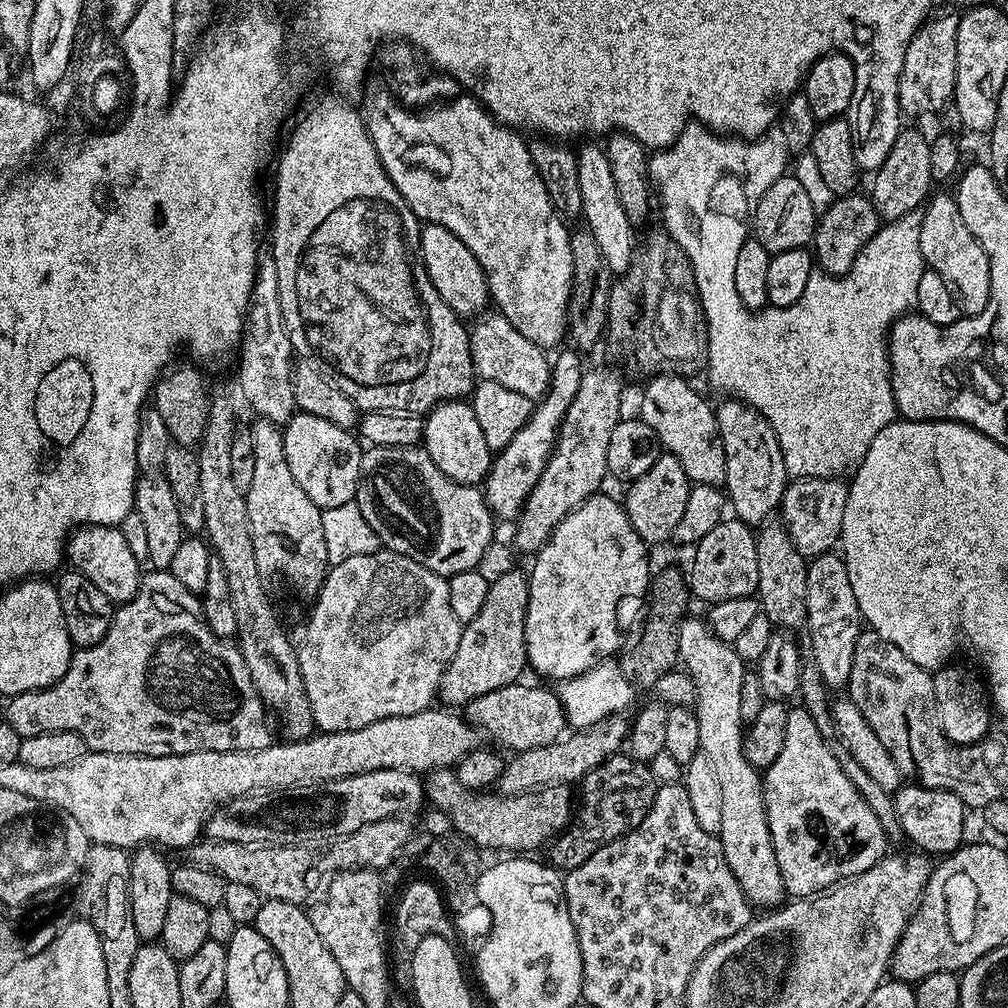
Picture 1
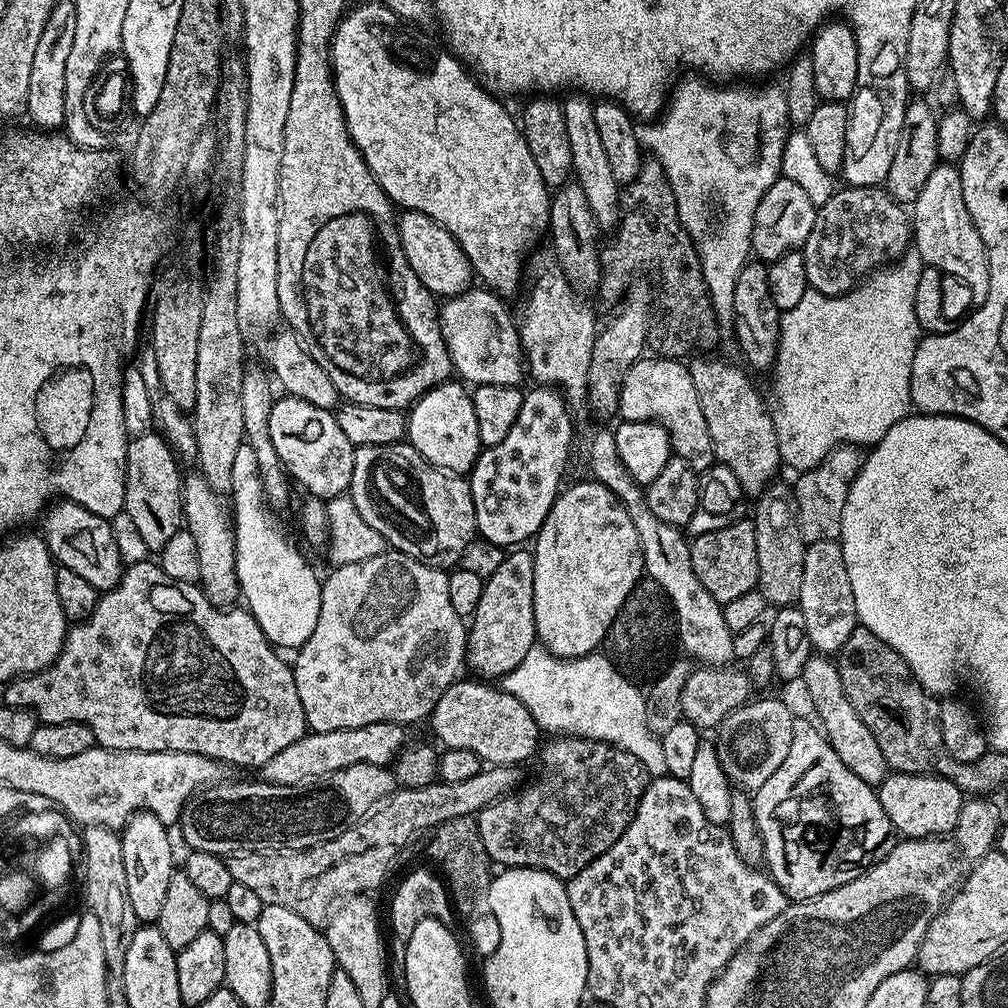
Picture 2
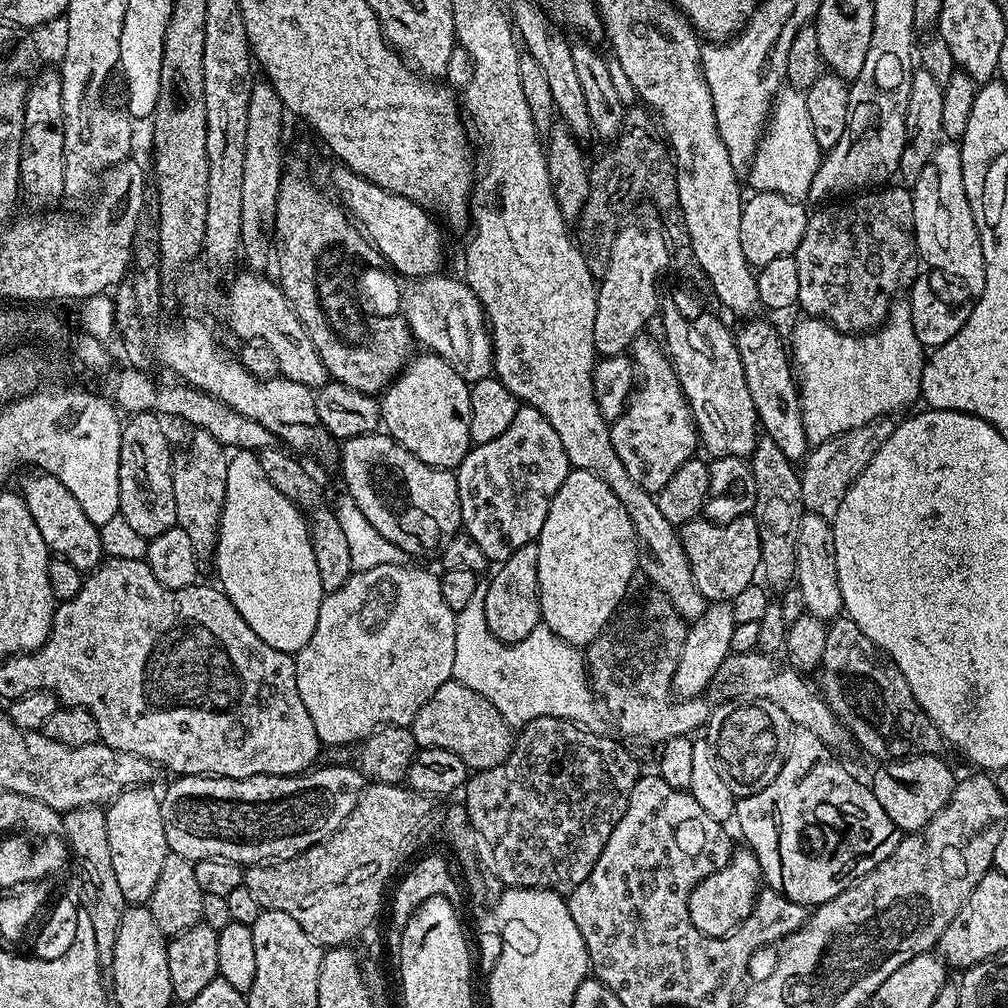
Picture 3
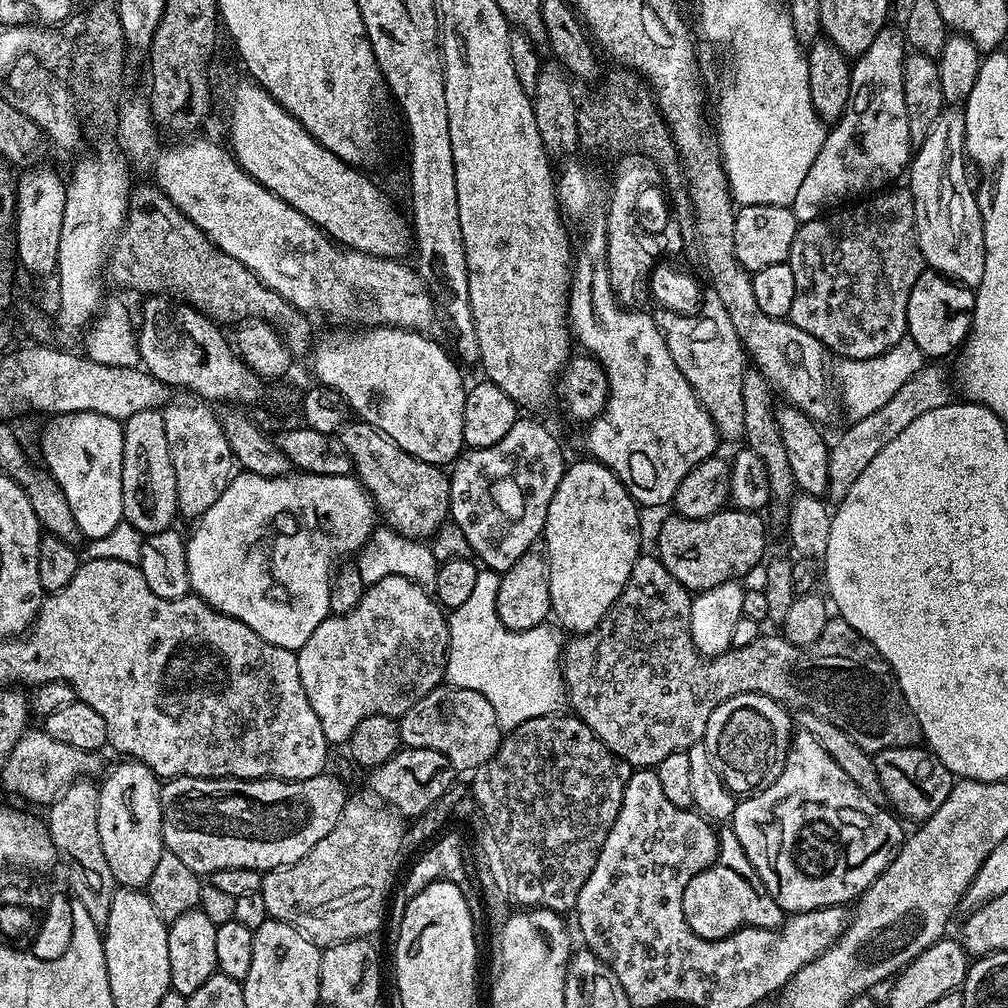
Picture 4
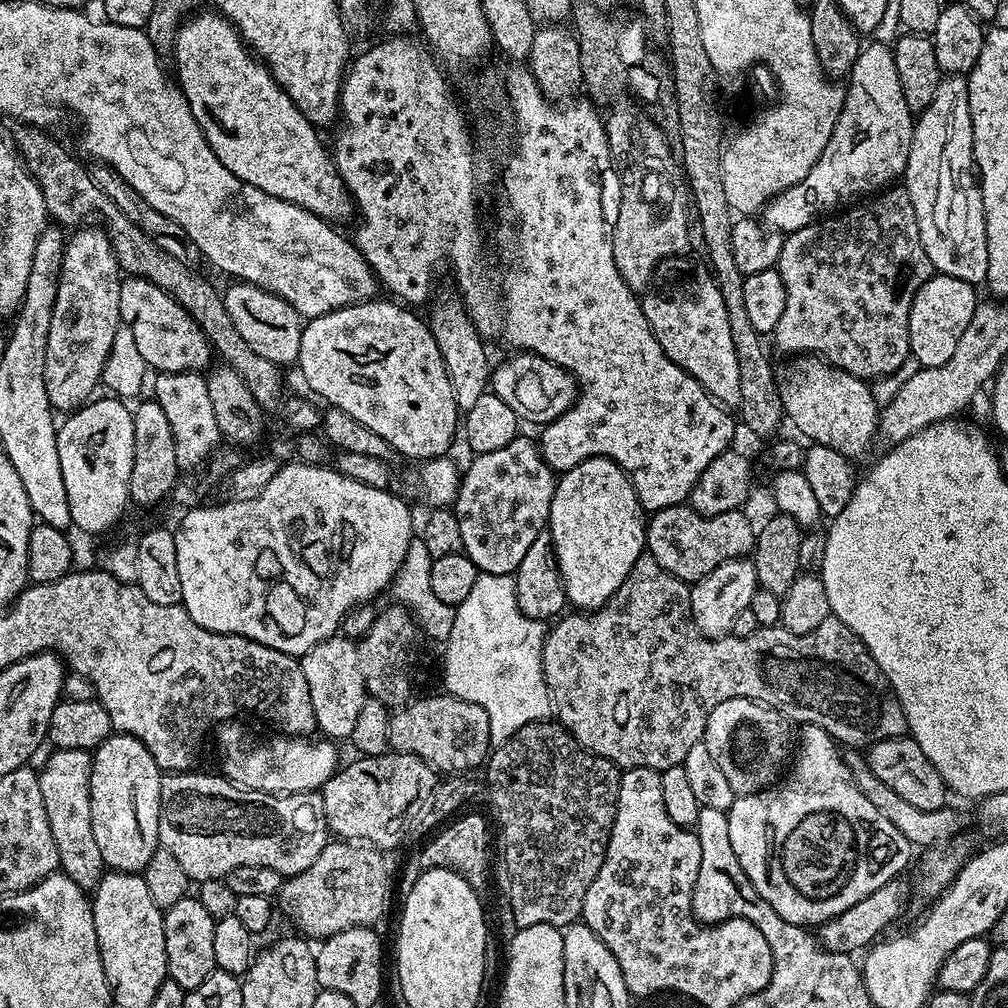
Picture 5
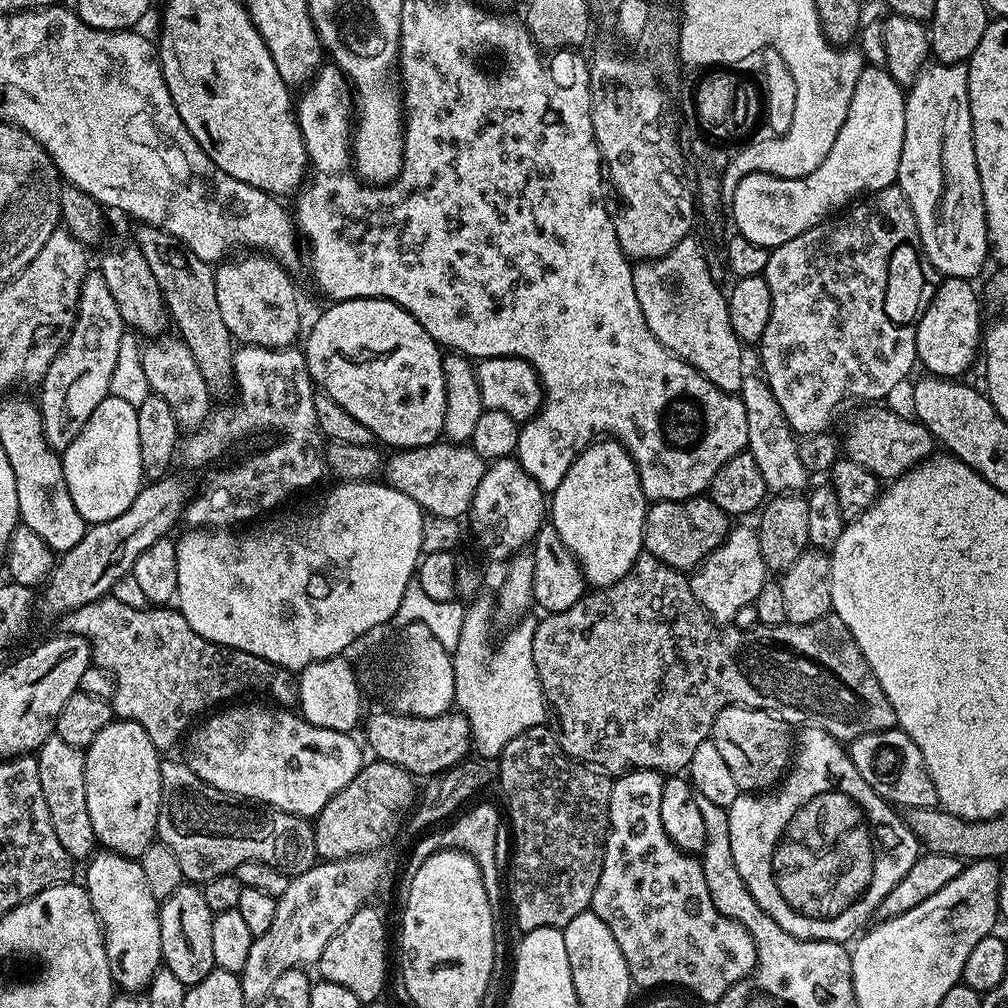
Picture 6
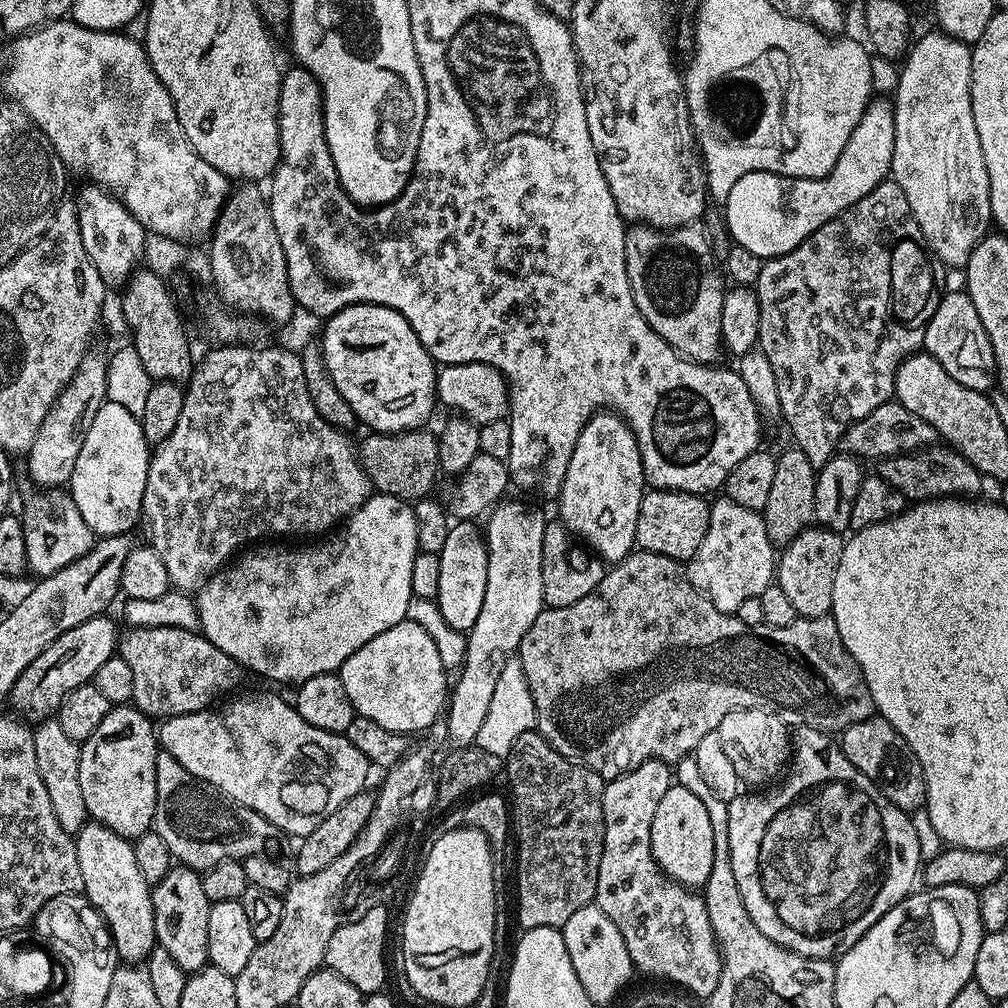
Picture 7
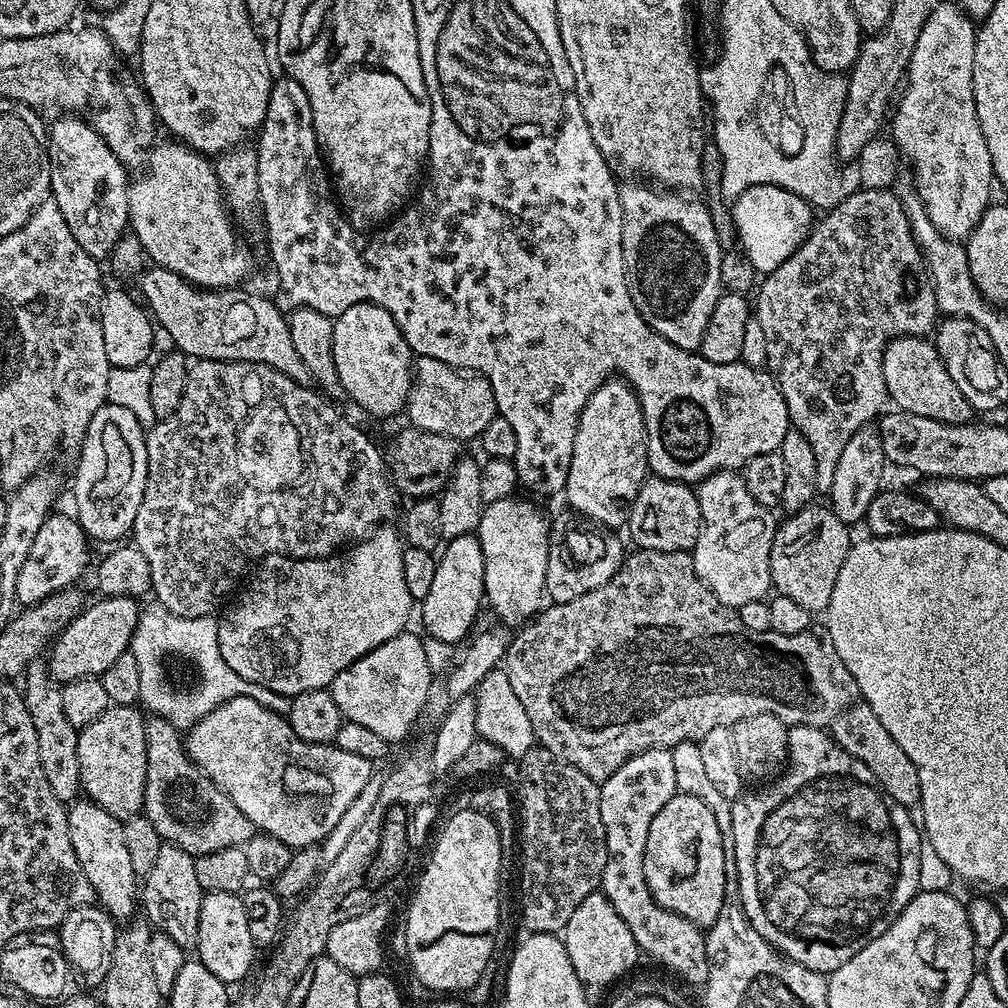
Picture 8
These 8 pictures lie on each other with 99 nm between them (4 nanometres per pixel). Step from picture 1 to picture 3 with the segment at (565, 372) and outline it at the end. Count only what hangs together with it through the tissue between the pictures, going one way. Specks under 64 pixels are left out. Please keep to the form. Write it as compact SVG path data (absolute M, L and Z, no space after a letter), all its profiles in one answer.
M521 405L505 434L491 442L470 448L466 458L456 469L460 519L465 533L472 537L491 563L499 564L505 561L516 550L533 543L539 537L553 495L557 493L571 468L562 442L550 422L540 411L528 405Z

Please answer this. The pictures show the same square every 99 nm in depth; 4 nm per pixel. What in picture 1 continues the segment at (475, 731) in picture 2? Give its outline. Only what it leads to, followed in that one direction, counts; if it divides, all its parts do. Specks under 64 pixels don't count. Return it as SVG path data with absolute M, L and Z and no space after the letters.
M524 683L507 684L498 690L490 690L490 694L482 694L482 698L474 698L466 706L468 723L483 735L485 732L493 740L489 740L493 745L501 749L509 748L512 754L553 744L561 739L566 728L559 695L553 689L551 692L548 688L531 688Z

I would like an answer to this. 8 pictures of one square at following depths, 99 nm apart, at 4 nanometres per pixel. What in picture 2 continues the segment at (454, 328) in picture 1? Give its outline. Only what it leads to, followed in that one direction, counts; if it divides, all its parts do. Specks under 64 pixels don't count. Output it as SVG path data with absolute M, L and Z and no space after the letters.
M418 274L410 276L410 286L414 286L414 294L408 294L410 300L406 302L400 320L409 332L410 338L415 341L420 340L420 344L424 344L424 364L420 364L420 372L416 372L416 376L408 376L408 380L392 380L392 384L360 384L360 380L352 380L352 376L344 376L344 372L334 368L332 370L334 390L338 390L341 401L358 406L382 406L386 410L395 408L408 410L428 391L445 383L453 375L452 359L440 329L437 297L433 296L430 290L426 290L426 286L422 286Z

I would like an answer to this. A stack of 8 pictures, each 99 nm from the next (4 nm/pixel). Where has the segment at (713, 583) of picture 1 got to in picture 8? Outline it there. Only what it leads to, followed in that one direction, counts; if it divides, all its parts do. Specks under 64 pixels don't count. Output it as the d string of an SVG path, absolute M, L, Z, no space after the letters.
M660 476L645 479L628 511L626 531L632 535L637 549L662 550L663 552L691 553L700 533L700 503L696 488L680 484L677 480L663 480Z

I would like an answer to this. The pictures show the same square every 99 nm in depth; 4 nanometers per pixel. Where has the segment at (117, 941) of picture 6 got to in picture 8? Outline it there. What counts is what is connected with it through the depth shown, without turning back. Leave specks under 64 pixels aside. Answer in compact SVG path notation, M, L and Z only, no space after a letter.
M80 798L68 808L68 829L82 874L90 878L99 907L117 922L131 921L138 912L138 877L126 851L126 834L121 820L106 814L106 810L93 800Z

